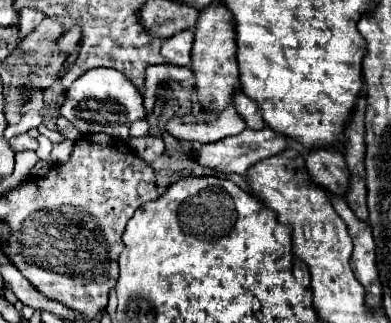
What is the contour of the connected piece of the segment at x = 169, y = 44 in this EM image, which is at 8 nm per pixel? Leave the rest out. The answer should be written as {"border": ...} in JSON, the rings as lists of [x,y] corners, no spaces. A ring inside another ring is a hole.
{"border":[[[180,31],[178,35],[162,41],[162,57],[168,59],[172,65],[190,65],[190,49],[192,49],[194,33],[192,31]]]}

